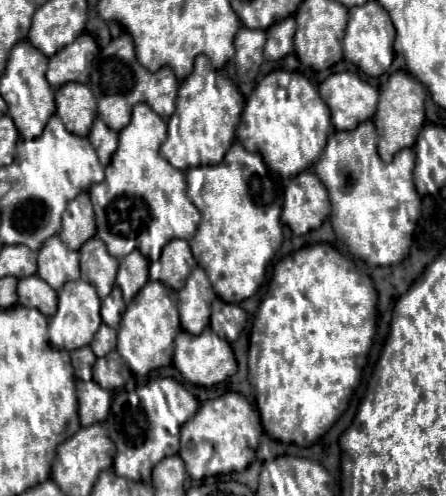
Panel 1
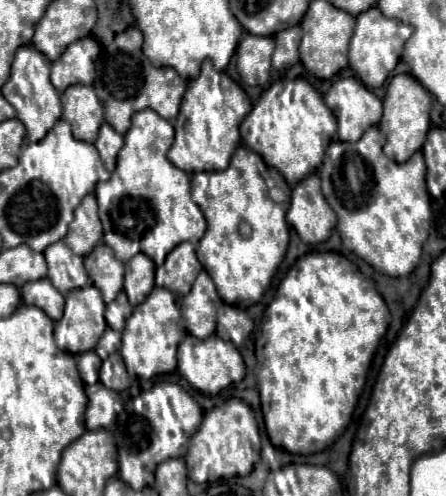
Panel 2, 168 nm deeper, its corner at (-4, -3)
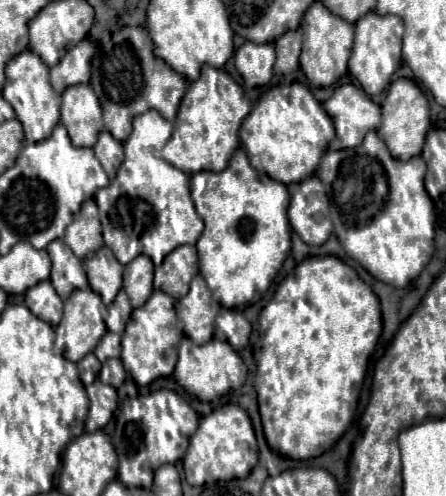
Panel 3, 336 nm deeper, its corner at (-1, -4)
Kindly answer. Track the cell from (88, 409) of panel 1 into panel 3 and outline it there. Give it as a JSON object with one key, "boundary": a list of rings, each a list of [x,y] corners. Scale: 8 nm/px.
{"boundary":[[[95,380],[86,386],[89,399],[88,418],[86,418],[86,432],[94,432],[104,428],[114,417],[118,409],[117,391],[112,386]]]}

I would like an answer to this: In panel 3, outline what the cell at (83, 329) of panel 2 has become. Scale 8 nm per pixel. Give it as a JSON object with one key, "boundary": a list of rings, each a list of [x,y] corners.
{"boundary":[[[74,290],[64,302],[64,318],[60,322],[60,334],[64,342],[64,356],[78,362],[94,350],[98,340],[106,332],[104,315],[106,307],[96,292]]]}

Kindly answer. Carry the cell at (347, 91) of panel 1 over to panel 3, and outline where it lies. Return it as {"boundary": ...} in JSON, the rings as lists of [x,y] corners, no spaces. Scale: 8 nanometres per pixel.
{"boundary":[[[342,84],[324,102],[336,126],[340,148],[354,148],[362,142],[366,132],[380,126],[380,106],[356,84]]]}

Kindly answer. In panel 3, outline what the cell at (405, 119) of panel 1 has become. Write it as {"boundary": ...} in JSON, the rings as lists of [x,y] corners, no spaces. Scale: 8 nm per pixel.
{"boundary":[[[408,78],[394,80],[382,104],[382,126],[378,128],[378,134],[382,134],[388,146],[388,152],[396,160],[410,160],[412,156],[418,156],[422,152],[428,126],[430,126],[430,106],[424,92]]]}

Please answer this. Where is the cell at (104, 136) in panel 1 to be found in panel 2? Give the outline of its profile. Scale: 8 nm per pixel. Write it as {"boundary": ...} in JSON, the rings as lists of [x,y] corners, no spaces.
{"boundary":[[[103,123],[99,129],[99,139],[95,141],[95,147],[99,151],[99,157],[105,165],[105,169],[111,173],[117,163],[117,153],[123,147],[123,135],[115,133],[115,129],[111,129],[111,125]]]}

